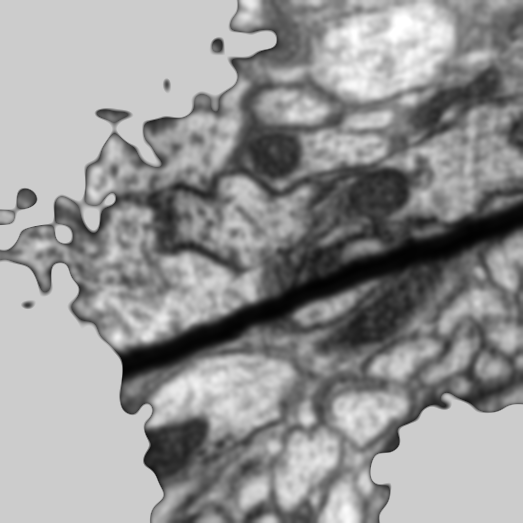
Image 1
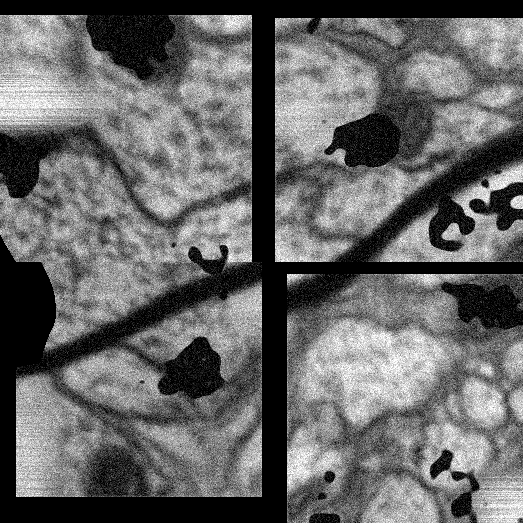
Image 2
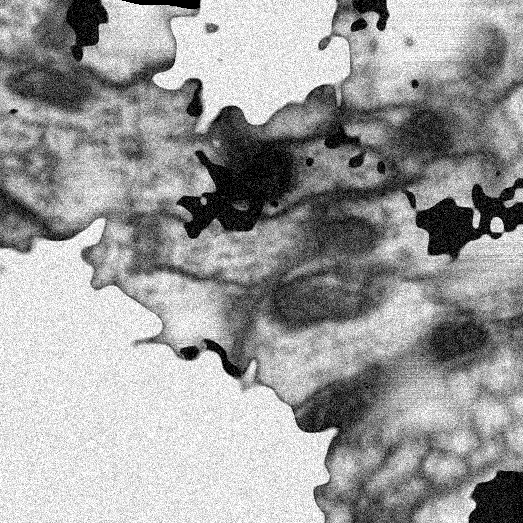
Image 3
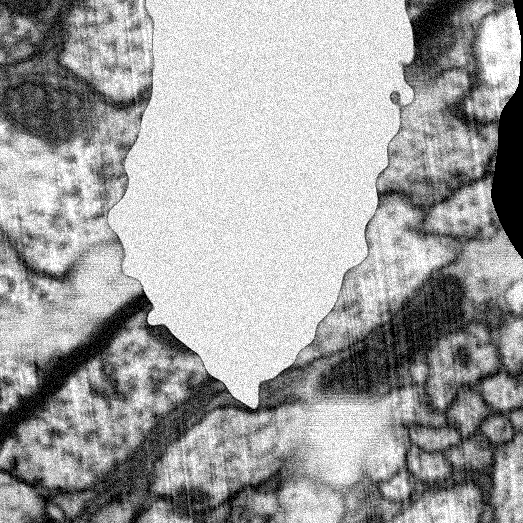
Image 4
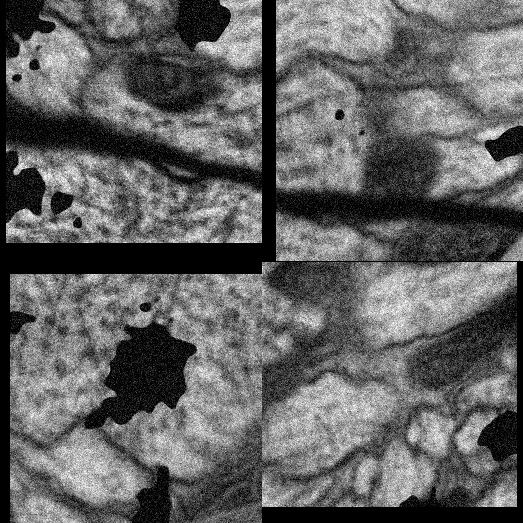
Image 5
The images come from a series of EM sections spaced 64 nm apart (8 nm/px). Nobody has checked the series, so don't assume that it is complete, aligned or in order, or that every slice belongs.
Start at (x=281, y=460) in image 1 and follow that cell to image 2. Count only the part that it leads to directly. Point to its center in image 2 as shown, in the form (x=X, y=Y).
(x=405, y=510)

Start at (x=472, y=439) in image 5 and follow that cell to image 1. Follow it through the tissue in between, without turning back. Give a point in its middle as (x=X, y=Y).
(x=464, y=345)

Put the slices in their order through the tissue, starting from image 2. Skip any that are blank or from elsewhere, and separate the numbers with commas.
2, 4, 5, 3, 1

